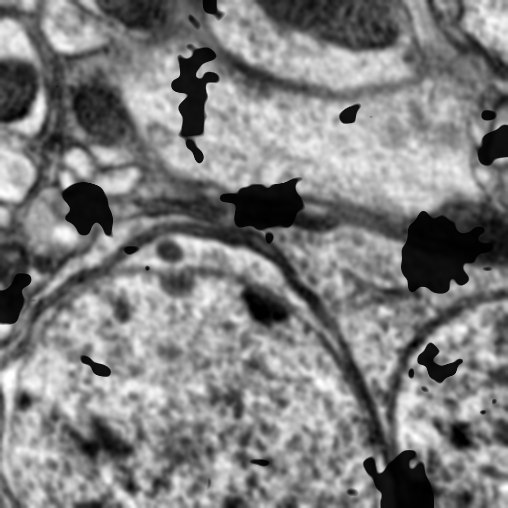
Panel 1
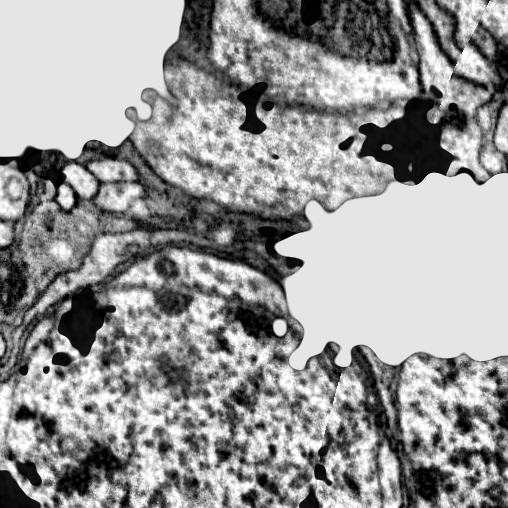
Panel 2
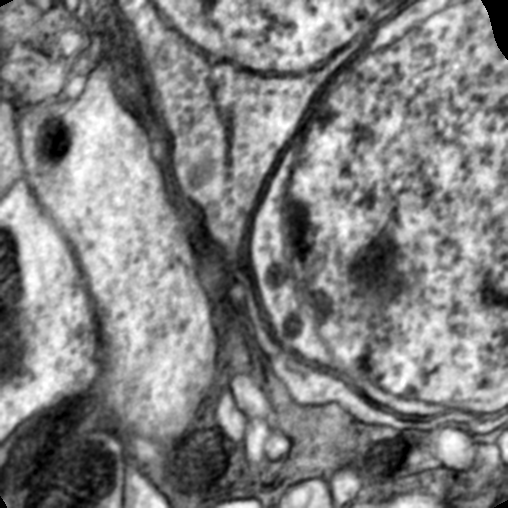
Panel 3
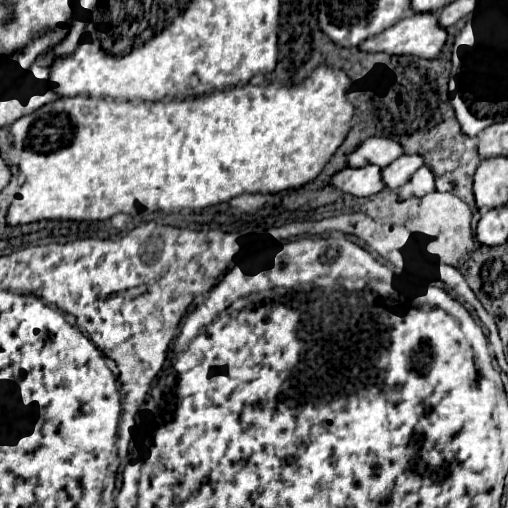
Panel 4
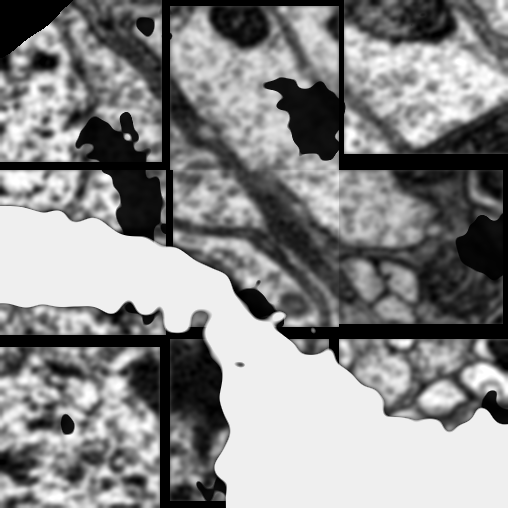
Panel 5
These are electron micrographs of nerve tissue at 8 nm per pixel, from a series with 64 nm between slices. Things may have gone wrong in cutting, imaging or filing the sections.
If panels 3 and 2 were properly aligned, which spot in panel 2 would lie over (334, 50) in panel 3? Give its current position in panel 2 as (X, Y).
(398, 407)

